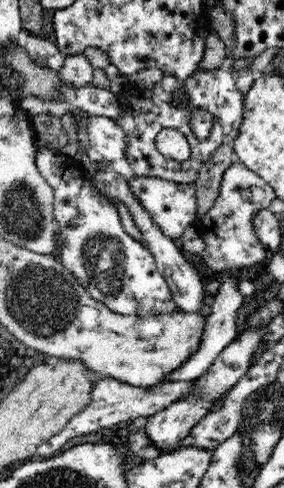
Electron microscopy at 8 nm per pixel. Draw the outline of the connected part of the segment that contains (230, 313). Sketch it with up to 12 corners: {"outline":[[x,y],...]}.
{"outline":[[240,279],[221,280],[205,340],[165,382],[192,382],[233,342],[248,300]]}

